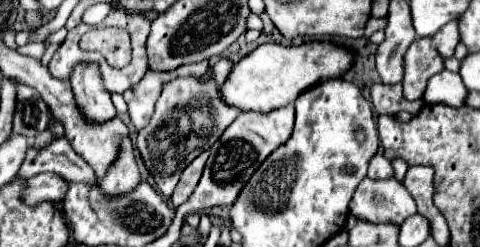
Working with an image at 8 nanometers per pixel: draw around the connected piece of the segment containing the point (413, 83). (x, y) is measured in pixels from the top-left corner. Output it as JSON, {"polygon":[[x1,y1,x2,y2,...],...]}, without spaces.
{"polygon":[[432,38,414,40,404,56,404,62,406,62,406,74,402,84,406,100,422,98,428,80,444,70,444,60,432,46]]}

